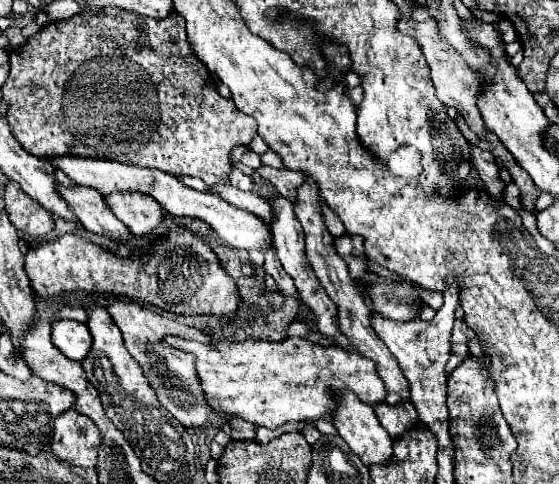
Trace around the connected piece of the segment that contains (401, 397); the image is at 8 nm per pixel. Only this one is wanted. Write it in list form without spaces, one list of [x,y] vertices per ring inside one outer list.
[[[308,178],[308,182],[300,188],[300,206],[294,206],[294,212],[296,212],[296,218],[300,220],[302,224],[302,230],[304,230],[304,236],[306,236],[306,258],[312,266],[312,270],[316,272],[320,284],[324,286],[326,294],[330,296],[330,300],[336,304],[338,308],[338,318],[340,318],[340,332],[350,340],[350,344],[364,356],[372,358],[378,366],[378,374],[380,378],[386,382],[386,388],[388,388],[388,396],[386,396],[386,404],[390,406],[398,406],[398,404],[404,404],[406,400],[410,400],[410,384],[408,380],[404,378],[394,354],[388,350],[388,346],[384,346],[384,342],[378,338],[378,334],[372,330],[372,324],[370,324],[370,310],[364,302],[364,296],[360,294],[358,286],[352,282],[350,274],[348,274],[348,264],[344,262],[344,258],[336,252],[334,248],[334,236],[328,232],[324,220],[322,220],[322,214],[320,214],[320,206],[316,206],[316,202],[320,202],[320,196],[318,196],[318,190],[316,190],[316,184]]]

